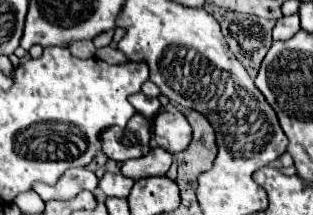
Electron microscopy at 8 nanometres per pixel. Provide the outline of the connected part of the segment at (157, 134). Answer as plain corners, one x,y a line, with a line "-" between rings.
161,106
157,116
153,118
153,136
151,148
165,148
171,154
185,150
191,142
191,126
187,118
173,106

